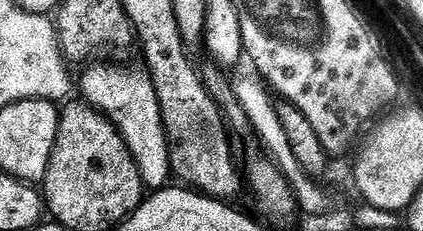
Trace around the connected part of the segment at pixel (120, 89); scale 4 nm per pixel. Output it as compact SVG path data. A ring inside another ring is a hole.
M97 62L86 67L81 76L80 99L106 116L117 127L119 134L125 140L125 145L131 150L131 154L137 163L137 169L141 175L142 185L149 190L160 190L170 183L171 169L169 167L169 140L165 136L165 123L161 117L159 98L155 94L153 81L144 71L132 72L129 68L109 68L108 63Z

